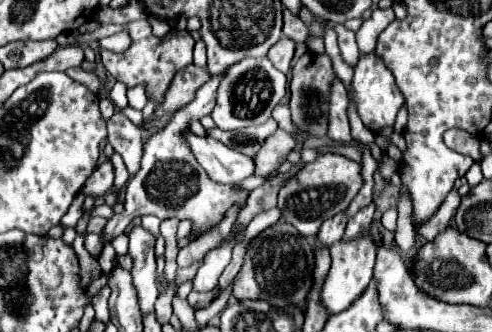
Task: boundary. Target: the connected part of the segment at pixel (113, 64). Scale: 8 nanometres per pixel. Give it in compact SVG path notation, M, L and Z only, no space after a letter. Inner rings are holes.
M145 19L129 23L127 31L133 39L131 49L127 49L125 53L107 53L103 49L101 51L101 61L103 61L105 69L111 73L111 77L125 83L127 89L131 89L135 85L145 85L147 99L153 101L155 107L159 107L163 103L165 93L169 91L169 85L171 85L175 73L193 63L193 45L195 45L195 41L187 31L175 31L175 29L169 31L167 37L157 39L151 33L151 25ZM171 65L173 65L173 69L171 69Z

